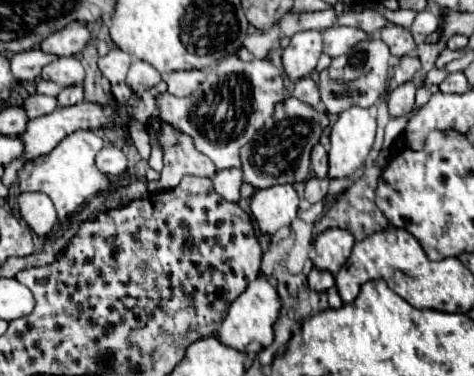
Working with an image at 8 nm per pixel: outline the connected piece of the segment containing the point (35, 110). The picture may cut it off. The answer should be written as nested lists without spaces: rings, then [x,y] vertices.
[[[32,94],[24,102],[24,108],[26,108],[26,112],[28,112],[30,118],[52,114],[52,110],[56,110],[58,106],[60,104],[58,104],[58,98],[56,96],[40,96],[40,94]]]

